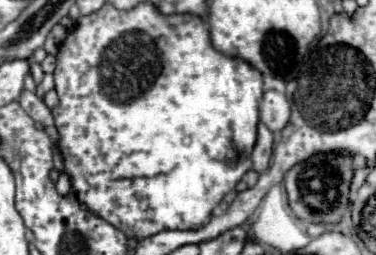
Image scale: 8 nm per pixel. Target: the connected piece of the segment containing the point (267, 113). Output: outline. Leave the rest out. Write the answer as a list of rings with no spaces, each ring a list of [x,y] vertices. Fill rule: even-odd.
[[[266,91],[260,103],[260,121],[270,131],[282,131],[290,119],[290,103],[284,93]]]

